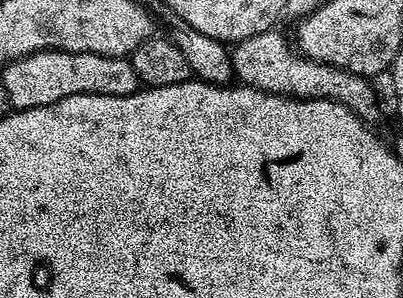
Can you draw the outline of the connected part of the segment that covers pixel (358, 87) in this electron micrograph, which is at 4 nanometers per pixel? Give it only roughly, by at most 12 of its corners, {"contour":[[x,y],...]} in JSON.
{"contour":[[271,28],[232,46],[240,84],[342,101],[372,118],[366,78],[301,56]]}

